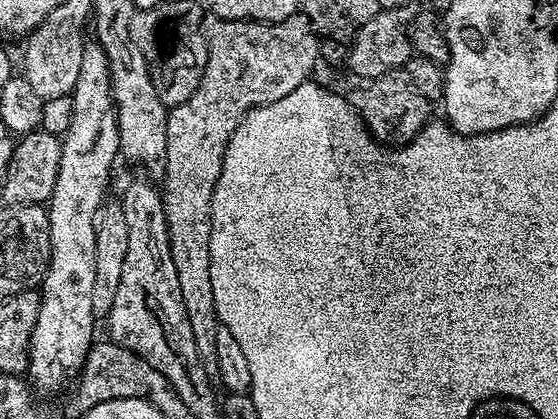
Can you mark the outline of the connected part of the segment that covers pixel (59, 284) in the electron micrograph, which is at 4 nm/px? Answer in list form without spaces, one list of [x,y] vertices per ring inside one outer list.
[[[95,42],[85,43],[82,50],[82,67],[78,82],[72,91],[74,114],[70,114],[70,126],[60,140],[60,161],[58,170],[50,185],[50,199],[47,201],[48,221],[50,222],[50,262],[48,273],[44,275],[39,289],[40,309],[38,322],[34,324],[34,334],[30,338],[28,351],[27,379],[37,393],[60,392],[75,381],[92,349],[98,317],[94,314],[94,214],[106,199],[104,191],[112,176],[112,167],[120,156],[120,139],[116,107],[112,101],[110,66],[102,46]]]

